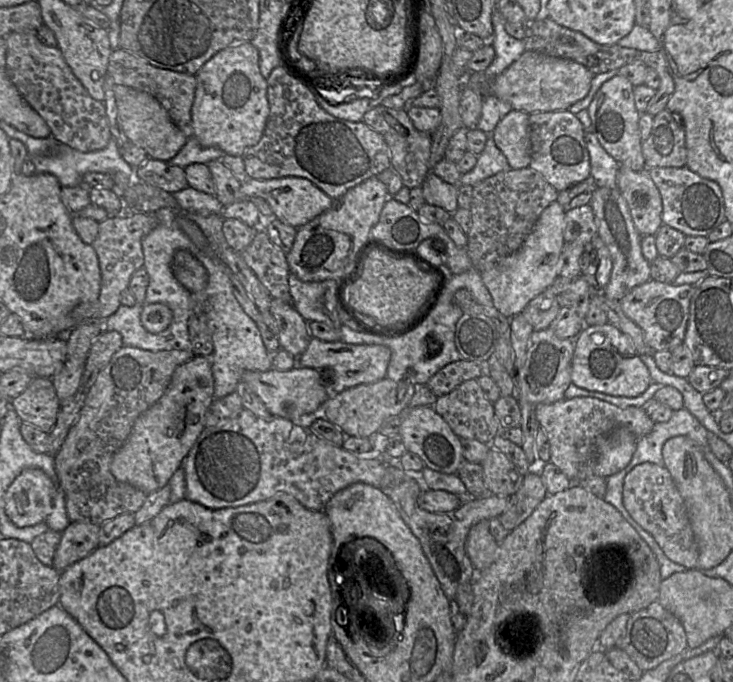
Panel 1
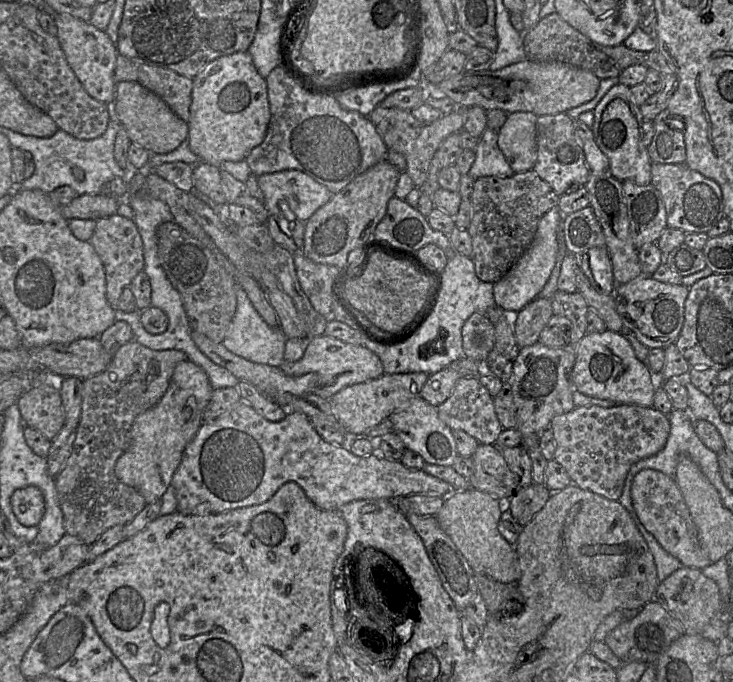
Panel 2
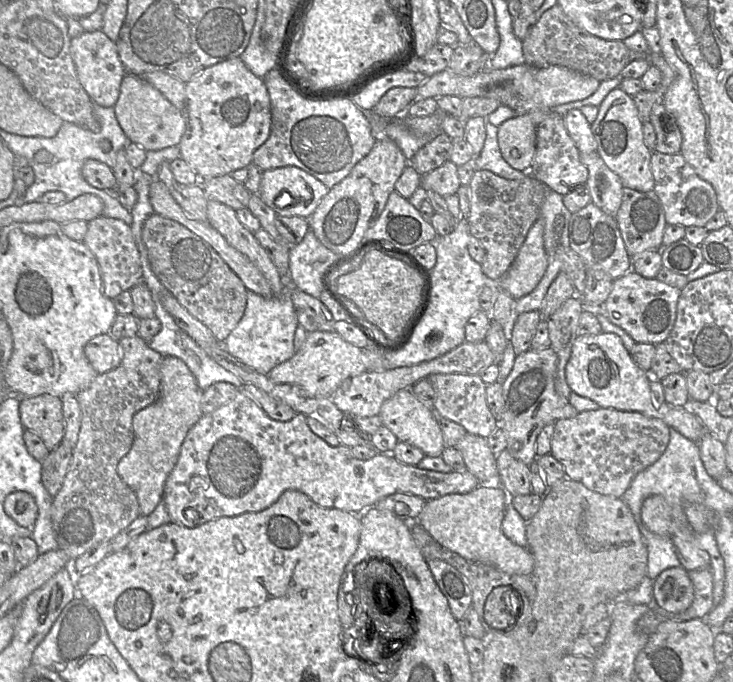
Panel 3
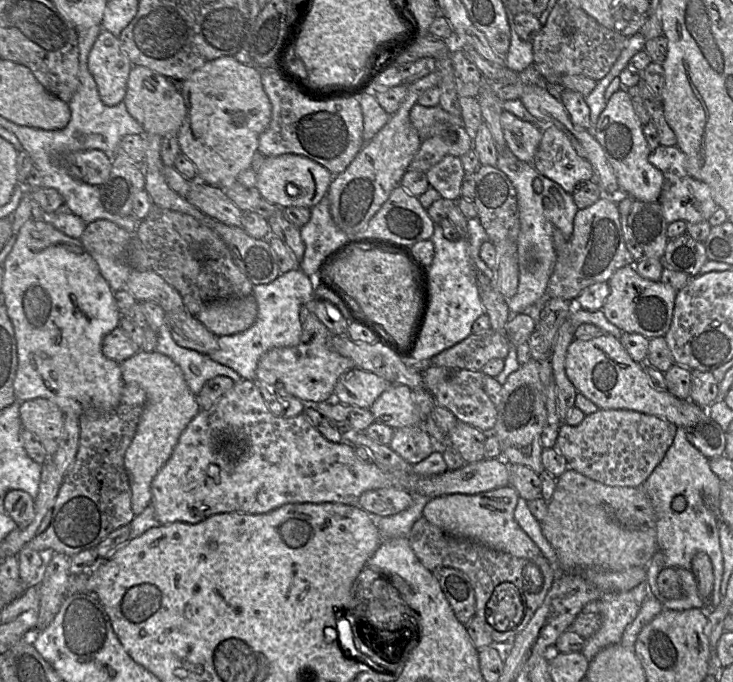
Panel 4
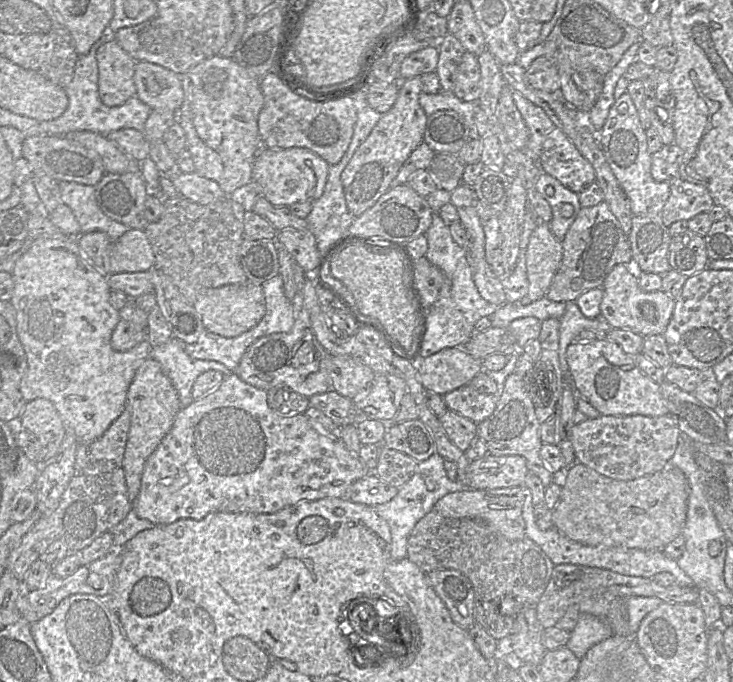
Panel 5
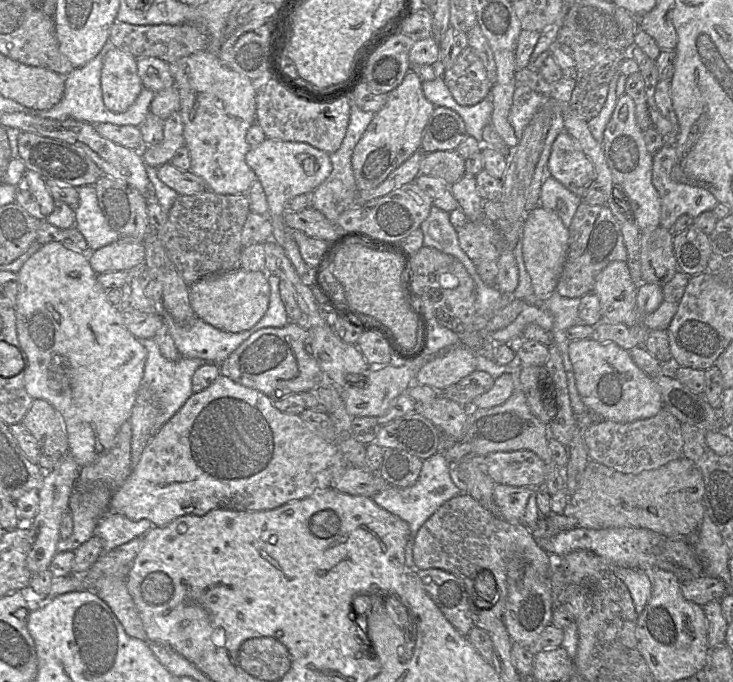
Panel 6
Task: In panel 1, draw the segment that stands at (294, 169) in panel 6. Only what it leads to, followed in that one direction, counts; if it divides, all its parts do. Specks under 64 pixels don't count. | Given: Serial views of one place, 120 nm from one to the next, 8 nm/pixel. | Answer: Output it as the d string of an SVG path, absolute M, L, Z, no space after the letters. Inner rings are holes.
M288 176L259 180L248 178L241 183L240 192L244 198L260 197L268 202L274 216L295 228L302 227L333 205L333 199L306 178Z

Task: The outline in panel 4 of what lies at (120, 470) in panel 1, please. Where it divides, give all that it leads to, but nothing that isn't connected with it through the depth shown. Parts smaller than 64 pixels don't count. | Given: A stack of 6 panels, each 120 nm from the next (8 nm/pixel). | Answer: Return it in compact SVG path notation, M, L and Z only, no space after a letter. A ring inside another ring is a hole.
M138 351L120 363L125 384L136 384L147 396L135 435L124 456L124 467L131 488L131 506L135 516L141 514L152 499L151 483L170 458L180 435L198 414L196 395L189 389L181 368L168 356L158 352Z

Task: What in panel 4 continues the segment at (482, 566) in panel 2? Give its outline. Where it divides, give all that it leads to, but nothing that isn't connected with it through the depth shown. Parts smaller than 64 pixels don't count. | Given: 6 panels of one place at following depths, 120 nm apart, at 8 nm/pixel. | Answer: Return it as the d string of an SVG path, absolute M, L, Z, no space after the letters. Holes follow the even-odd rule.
M511 485L472 495L448 494L431 498L423 509L423 517L454 537L471 539L518 558L533 558L542 553L514 517L519 498Z

